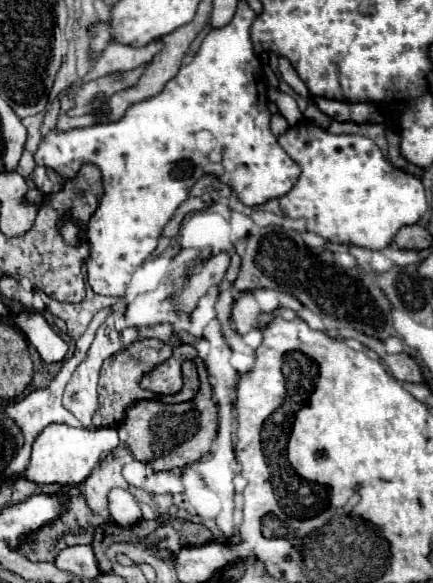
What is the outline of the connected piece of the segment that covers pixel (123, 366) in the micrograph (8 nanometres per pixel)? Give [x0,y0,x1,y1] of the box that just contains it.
[94,339,184,427]

